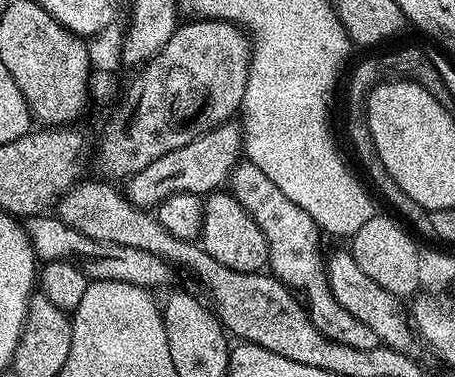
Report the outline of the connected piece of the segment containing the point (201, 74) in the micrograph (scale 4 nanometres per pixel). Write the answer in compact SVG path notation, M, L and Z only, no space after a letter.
M203 19L200 21L187 21L175 28L173 37L165 41L165 45L154 55L152 59L146 60L142 64L143 72L139 79L131 83L131 88L122 96L123 104L111 115L111 120L103 127L103 132L99 135L99 148L95 151L95 167L100 171L102 178L107 181L126 180L128 177L137 174L145 165L150 165L152 161L157 161L157 157L165 157L165 153L173 153L173 149L181 149L181 145L189 145L197 137L201 137L206 131L212 131L214 127L219 127L232 118L231 114L238 112L243 106L243 93L247 84L247 69L249 66L249 41L240 28L232 23L225 23L219 19Z

